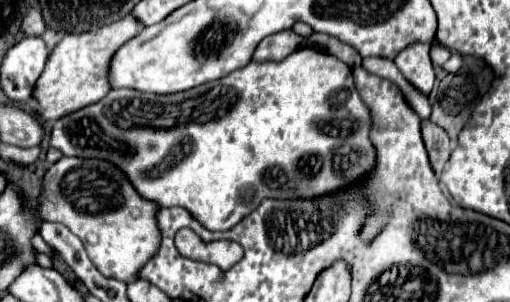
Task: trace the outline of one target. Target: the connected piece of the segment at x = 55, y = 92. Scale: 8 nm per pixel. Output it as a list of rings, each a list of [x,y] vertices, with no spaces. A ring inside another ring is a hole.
[[[125,16],[119,22],[101,26],[97,32],[83,32],[83,34],[69,34],[65,36],[49,54],[45,70],[41,72],[37,84],[33,86],[33,100],[39,104],[37,112],[43,120],[55,122],[63,118],[65,114],[71,114],[75,110],[81,110],[97,100],[101,100],[109,90],[107,82],[107,66],[111,56],[117,52],[119,46],[123,46],[129,38],[133,38],[143,26],[131,18]]]

